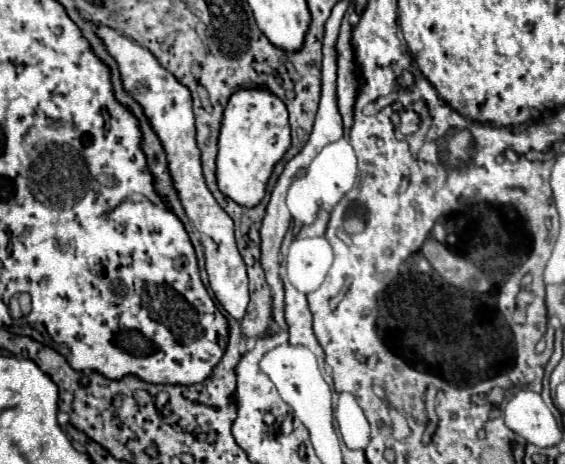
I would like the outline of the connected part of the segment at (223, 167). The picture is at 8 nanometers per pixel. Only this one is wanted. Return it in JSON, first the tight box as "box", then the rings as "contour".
{"box":[216,89,290,207],"contour":[[[240,89],[230,97],[230,103],[226,105],[224,111],[224,121],[220,129],[220,139],[218,139],[218,159],[216,159],[216,177],[218,177],[218,187],[220,191],[236,201],[242,207],[256,207],[264,195],[266,195],[266,183],[272,175],[274,165],[284,157],[284,153],[290,147],[290,125],[288,125],[288,111],[284,103],[274,97],[266,89]]]}

